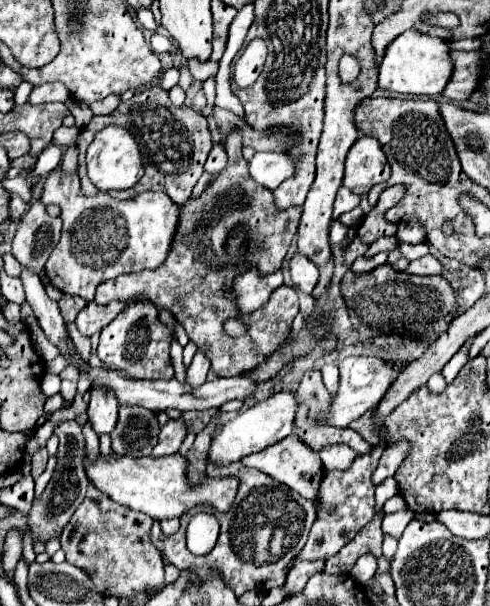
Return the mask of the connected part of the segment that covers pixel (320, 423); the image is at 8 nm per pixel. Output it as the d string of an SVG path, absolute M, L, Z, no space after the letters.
M309 371L303 375L301 379L301 385L299 385L299 391L297 391L297 401L299 401L299 411L297 411L297 419L295 419L295 431L299 435L299 439L303 439L303 443L307 447L311 447L311 451L321 451L329 445L337 445L337 443L349 443L353 445L353 449L357 453L367 453L371 451L371 445L363 441L363 437L359 433L355 433L353 429L349 427L335 427L335 425L329 425L323 415L329 413L329 407L331 407L331 395L329 391L325 389L323 381L321 381L321 371Z

